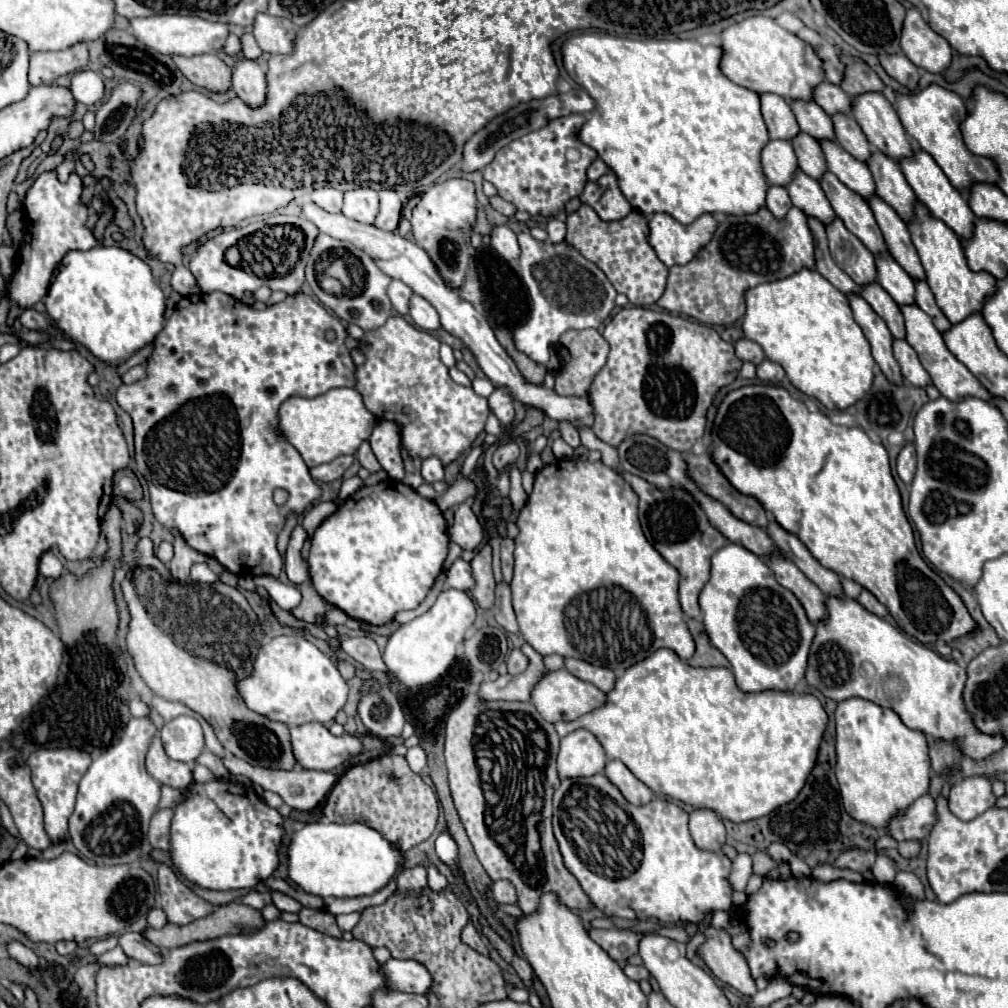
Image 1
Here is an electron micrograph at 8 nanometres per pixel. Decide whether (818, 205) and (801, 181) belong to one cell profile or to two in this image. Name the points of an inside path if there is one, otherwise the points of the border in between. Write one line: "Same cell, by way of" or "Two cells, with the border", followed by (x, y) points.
Same cell, by way of (815, 206), (816, 191)

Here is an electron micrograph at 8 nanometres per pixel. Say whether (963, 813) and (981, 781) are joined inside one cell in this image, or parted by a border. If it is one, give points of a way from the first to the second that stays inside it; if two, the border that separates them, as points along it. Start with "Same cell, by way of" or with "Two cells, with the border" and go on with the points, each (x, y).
Same cell, by way of (973, 806)

